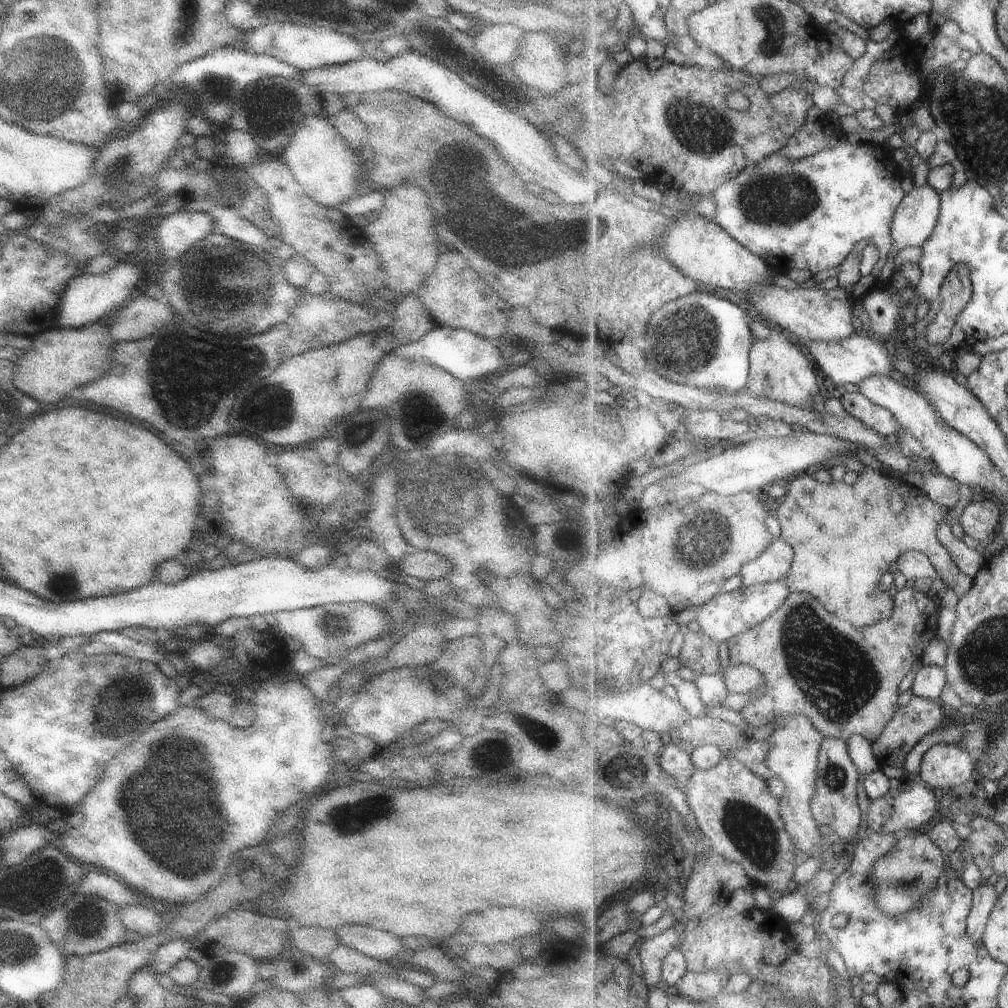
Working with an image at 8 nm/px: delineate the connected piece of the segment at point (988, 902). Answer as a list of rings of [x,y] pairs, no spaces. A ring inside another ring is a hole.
[[[983,884],[974,891],[974,904],[968,919],[967,934],[973,942],[983,944],[983,936],[989,922],[991,912],[997,905],[1000,894],[997,894],[995,886]]]

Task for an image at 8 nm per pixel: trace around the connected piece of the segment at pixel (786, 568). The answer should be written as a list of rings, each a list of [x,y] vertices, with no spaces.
[[[783,538],[773,540],[757,560],[745,564],[740,573],[742,586],[751,587],[783,580],[792,571],[793,554],[789,542]]]

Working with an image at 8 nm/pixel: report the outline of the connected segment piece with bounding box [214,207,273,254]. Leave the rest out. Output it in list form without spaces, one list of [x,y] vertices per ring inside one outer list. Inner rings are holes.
[[[224,207],[220,209],[214,213],[214,220],[216,232],[233,240],[239,240],[243,244],[255,246],[261,252],[267,252],[267,254],[273,252],[268,246],[265,234],[257,226],[253,226],[251,222],[245,220],[245,218],[241,218],[237,214],[236,208]]]

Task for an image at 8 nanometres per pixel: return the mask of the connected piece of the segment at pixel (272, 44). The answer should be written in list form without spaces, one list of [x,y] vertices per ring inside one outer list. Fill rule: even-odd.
[[[271,22],[267,26],[259,26],[247,33],[245,53],[267,54],[273,58],[279,58],[281,62],[285,62],[299,71],[307,72],[307,70],[321,70],[321,68],[331,68],[331,66],[339,66],[345,62],[353,62],[361,58],[365,50],[355,38],[323,26],[305,27],[285,24],[285,22]]]

